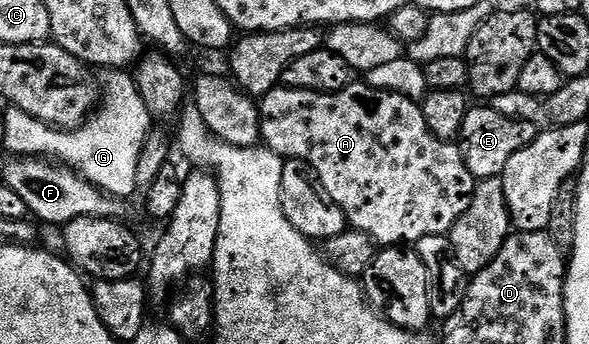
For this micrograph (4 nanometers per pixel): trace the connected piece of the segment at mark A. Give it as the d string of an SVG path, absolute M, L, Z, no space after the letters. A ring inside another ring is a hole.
M352 82L339 92L270 88L261 97L261 140L284 158L298 158L313 168L315 164L322 191L332 196L330 199L341 209L346 223L370 235L379 246L399 246L407 242L403 240L417 242L425 236L450 233L475 193L477 181L465 166L460 145L432 136L416 101L366 82Z

